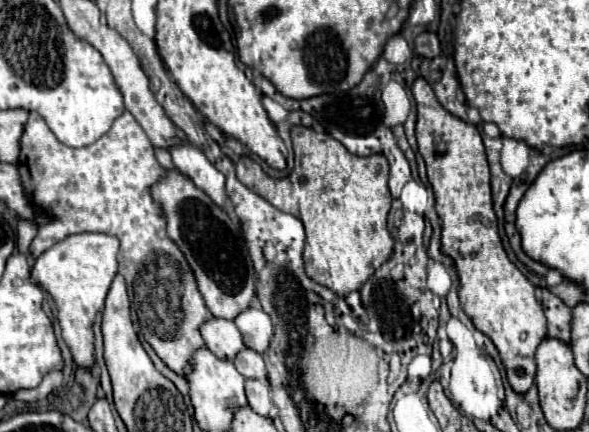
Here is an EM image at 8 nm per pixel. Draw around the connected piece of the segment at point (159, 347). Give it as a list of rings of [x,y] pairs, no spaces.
[[[30,111],[30,119],[24,127],[22,135],[22,153],[18,161],[18,171],[22,177],[24,193],[28,195],[30,205],[36,211],[44,211],[48,215],[48,223],[38,227],[38,235],[30,243],[30,253],[34,259],[38,259],[46,249],[50,249],[54,243],[76,235],[84,231],[96,231],[96,233],[108,233],[116,235],[120,239],[120,251],[118,251],[118,273],[126,279],[128,297],[132,303],[132,311],[136,311],[138,321],[142,325],[142,337],[152,345],[156,355],[178,375],[186,377],[190,373],[190,353],[194,349],[206,347],[202,341],[202,321],[210,317],[210,311],[206,309],[202,295],[198,293],[198,283],[194,281],[194,271],[190,269],[184,253],[170,241],[166,233],[166,219],[162,213],[162,207],[152,197],[152,187],[166,175],[166,169],[156,161],[154,147],[148,141],[144,129],[138,125],[134,115],[130,111],[124,111],[112,125],[112,129],[102,135],[96,143],[88,147],[68,147],[60,143],[46,121]]]

